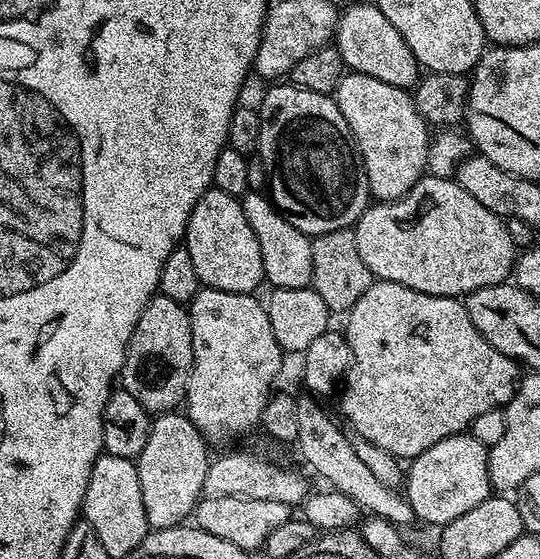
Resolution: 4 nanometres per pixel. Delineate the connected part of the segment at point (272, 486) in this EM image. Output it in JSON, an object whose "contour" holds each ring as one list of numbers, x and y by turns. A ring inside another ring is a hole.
{"contour":[[233,451,230,455,221,455,210,462,207,477,203,481,204,498,239,497,255,501,279,501,290,505,304,504,311,488,309,483,297,471,289,467,280,467,261,455,247,455,243,451]]}

